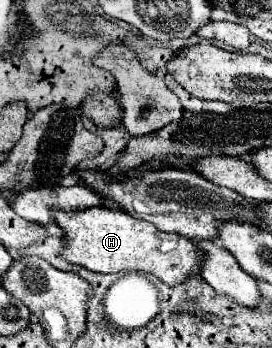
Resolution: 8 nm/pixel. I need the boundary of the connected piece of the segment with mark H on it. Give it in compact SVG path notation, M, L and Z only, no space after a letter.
M93 206L77 212L57 212L53 210L55 224L63 230L63 250L61 258L85 266L91 272L129 272L129 270L141 270L155 274L165 284L179 284L187 276L197 274L197 266L201 262L201 252L197 246L179 236L179 234L167 234L155 230L155 226L141 222L137 218L131 218L129 214L121 212L119 208L109 206Z

